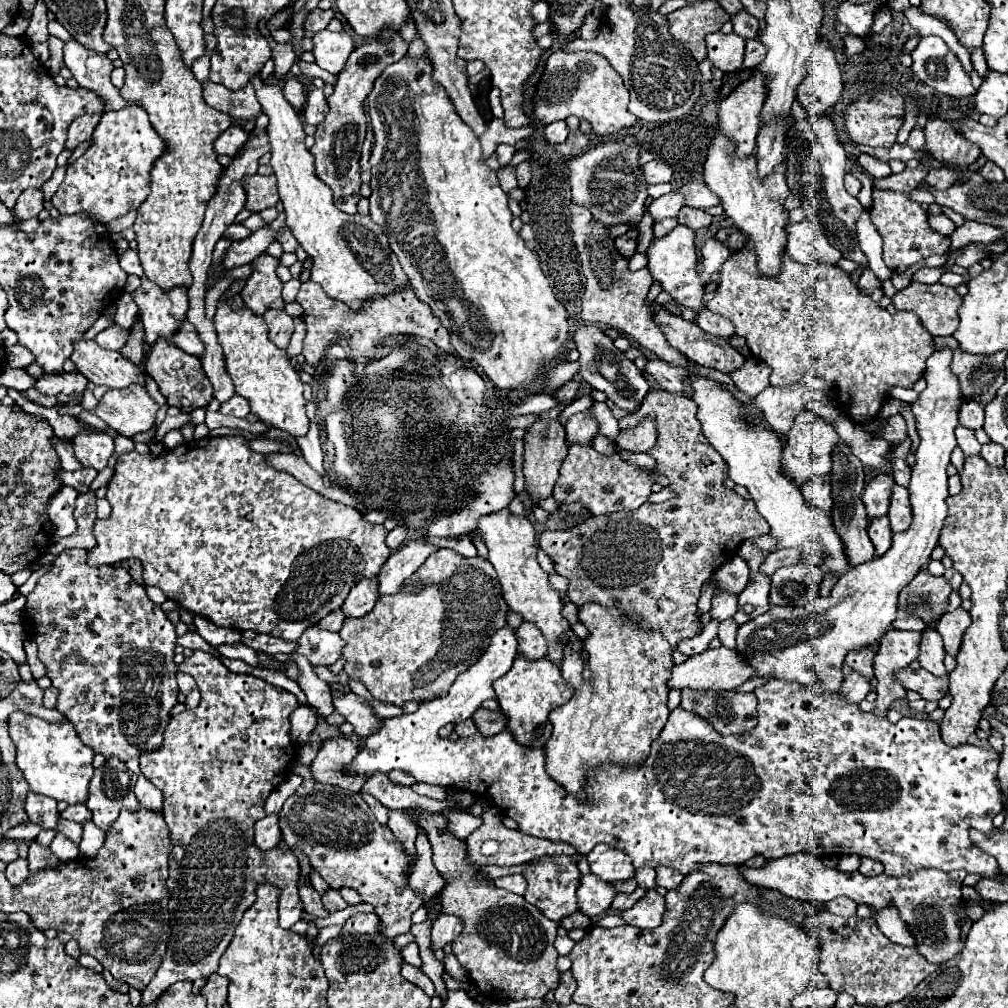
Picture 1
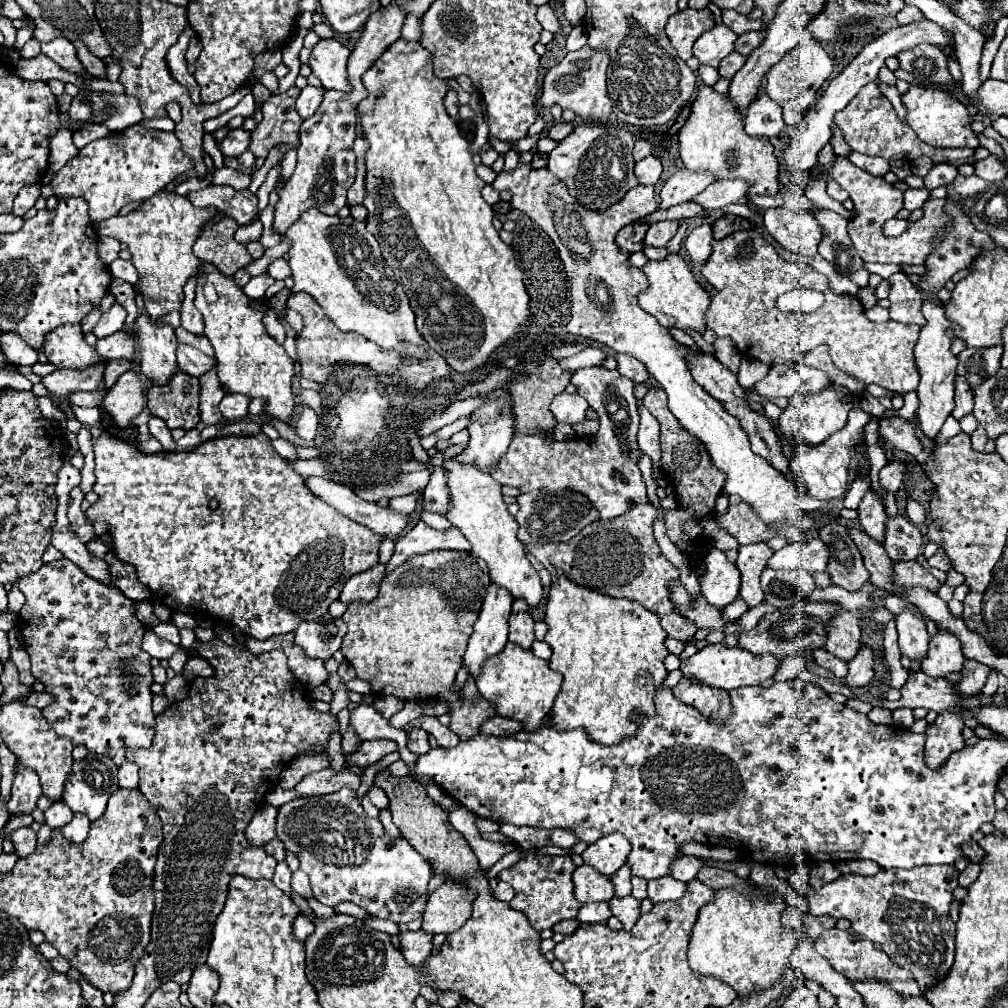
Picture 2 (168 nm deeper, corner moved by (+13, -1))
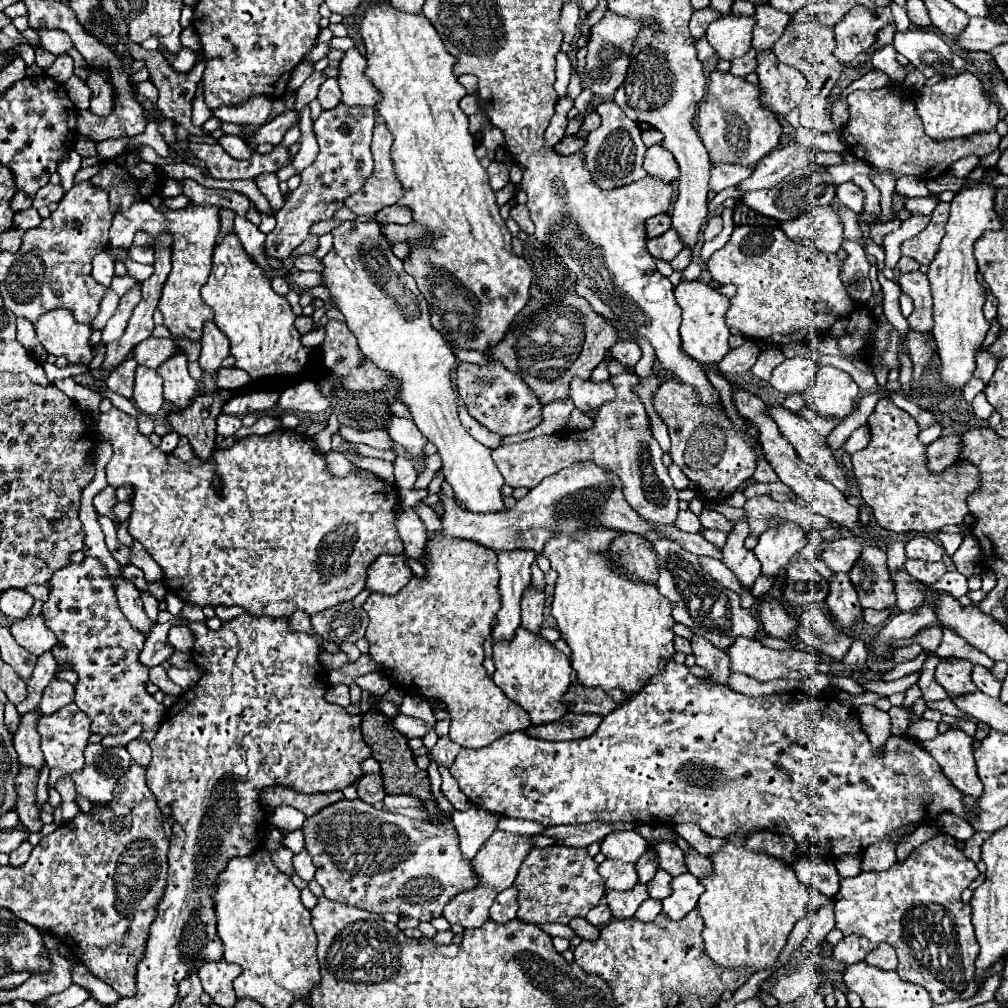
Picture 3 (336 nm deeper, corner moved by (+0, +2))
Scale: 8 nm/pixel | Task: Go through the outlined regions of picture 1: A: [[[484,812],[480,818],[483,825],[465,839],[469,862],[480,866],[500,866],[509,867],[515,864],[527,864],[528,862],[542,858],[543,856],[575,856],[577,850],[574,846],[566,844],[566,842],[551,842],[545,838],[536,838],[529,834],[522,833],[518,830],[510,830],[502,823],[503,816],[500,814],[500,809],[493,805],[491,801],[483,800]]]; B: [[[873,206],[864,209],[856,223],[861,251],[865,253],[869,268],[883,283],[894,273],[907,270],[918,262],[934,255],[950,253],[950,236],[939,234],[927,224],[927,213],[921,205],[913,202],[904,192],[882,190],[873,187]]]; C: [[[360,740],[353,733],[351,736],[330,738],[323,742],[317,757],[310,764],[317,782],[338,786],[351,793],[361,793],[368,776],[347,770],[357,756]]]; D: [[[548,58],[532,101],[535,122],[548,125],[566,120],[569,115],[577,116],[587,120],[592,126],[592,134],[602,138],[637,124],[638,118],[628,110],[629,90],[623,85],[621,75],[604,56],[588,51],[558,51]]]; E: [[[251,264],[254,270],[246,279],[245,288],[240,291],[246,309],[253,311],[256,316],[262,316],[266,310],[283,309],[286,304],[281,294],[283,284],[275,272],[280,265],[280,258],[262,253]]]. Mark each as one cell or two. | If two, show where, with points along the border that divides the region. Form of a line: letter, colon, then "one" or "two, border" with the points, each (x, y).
A: one
B: two, border (869, 211), (871, 223), (881, 238), (882, 260), (894, 272)
C: one
D: one
E: one

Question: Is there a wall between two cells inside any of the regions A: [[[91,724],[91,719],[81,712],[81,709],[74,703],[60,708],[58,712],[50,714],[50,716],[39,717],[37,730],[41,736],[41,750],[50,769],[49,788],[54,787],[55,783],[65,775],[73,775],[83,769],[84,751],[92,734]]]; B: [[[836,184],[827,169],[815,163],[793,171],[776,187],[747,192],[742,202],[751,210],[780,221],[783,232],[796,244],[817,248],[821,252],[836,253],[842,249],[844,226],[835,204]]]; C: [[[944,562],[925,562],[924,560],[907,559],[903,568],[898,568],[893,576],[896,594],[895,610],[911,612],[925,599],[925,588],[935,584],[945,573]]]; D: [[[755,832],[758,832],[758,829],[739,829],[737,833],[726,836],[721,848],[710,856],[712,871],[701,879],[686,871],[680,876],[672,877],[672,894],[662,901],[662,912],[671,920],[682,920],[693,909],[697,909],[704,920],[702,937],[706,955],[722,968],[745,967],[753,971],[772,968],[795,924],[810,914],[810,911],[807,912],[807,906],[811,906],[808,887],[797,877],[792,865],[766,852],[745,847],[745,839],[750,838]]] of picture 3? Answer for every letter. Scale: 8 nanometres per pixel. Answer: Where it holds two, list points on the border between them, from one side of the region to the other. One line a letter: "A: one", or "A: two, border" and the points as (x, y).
A: one
B: two, border (834, 202), (818, 205), (795, 219), (785, 220), (781, 224)
C: two, border (904, 567), (912, 577), (926, 585)
D: two, border (699, 879), (698, 881), (703, 891), (698, 897), (696, 908)

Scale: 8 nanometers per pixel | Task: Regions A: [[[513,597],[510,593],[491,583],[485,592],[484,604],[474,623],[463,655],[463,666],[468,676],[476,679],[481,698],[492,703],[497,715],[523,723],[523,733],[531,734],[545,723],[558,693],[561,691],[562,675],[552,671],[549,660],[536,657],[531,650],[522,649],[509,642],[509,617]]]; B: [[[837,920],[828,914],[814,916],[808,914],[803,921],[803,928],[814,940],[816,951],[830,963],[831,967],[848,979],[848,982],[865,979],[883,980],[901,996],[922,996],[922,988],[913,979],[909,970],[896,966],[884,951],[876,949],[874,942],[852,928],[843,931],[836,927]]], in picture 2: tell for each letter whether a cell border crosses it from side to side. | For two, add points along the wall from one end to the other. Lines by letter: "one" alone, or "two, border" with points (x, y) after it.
A: two, border (509, 642), (483, 663), (481, 672), (476, 679)
B: two, border (835, 926), (827, 928), (814, 941)

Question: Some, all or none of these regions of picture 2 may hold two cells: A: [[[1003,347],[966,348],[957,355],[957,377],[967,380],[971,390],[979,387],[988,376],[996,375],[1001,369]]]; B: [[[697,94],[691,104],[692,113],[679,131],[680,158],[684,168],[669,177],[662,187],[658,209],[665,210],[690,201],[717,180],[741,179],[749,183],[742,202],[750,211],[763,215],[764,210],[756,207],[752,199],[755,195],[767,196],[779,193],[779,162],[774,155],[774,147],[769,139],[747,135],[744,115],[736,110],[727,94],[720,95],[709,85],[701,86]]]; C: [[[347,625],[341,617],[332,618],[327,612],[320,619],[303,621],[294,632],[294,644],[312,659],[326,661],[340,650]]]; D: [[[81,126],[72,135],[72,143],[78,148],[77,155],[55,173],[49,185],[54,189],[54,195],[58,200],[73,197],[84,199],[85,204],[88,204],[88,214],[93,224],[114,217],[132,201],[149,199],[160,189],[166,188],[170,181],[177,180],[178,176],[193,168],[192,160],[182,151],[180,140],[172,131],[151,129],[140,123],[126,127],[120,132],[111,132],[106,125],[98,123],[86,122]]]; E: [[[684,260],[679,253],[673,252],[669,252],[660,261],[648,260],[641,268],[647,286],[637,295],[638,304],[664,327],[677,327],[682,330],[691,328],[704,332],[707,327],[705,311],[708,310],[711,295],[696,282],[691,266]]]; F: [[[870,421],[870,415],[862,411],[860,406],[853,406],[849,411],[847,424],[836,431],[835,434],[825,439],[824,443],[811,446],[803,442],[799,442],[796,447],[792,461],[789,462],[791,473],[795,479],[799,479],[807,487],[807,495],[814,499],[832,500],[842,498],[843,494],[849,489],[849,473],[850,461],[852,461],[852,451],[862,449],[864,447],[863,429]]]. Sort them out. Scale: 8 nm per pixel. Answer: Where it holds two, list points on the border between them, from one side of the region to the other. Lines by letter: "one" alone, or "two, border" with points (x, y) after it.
A: one
B: two, border (684, 168), (690, 171), (707, 171), (717, 179)
C: one
D: two, border (111, 132), (91, 140), (78, 150)
E: one
F: one

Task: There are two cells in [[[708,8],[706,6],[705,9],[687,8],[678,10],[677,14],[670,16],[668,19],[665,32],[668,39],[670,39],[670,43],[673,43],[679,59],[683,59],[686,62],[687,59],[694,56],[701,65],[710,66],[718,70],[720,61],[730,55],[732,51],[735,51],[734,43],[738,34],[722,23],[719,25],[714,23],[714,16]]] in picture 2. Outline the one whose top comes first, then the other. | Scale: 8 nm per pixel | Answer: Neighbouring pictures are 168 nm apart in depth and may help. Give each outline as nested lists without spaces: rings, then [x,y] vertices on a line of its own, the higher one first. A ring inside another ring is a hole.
[[[687,8],[678,10],[677,14],[668,19],[665,32],[670,43],[673,43],[679,59],[684,62],[693,57],[693,45],[703,31],[709,31],[716,23],[712,11],[705,9]]]
[[[720,23],[709,31],[703,31],[693,45],[693,56],[701,65],[718,70],[720,61],[735,51],[738,34]]]

